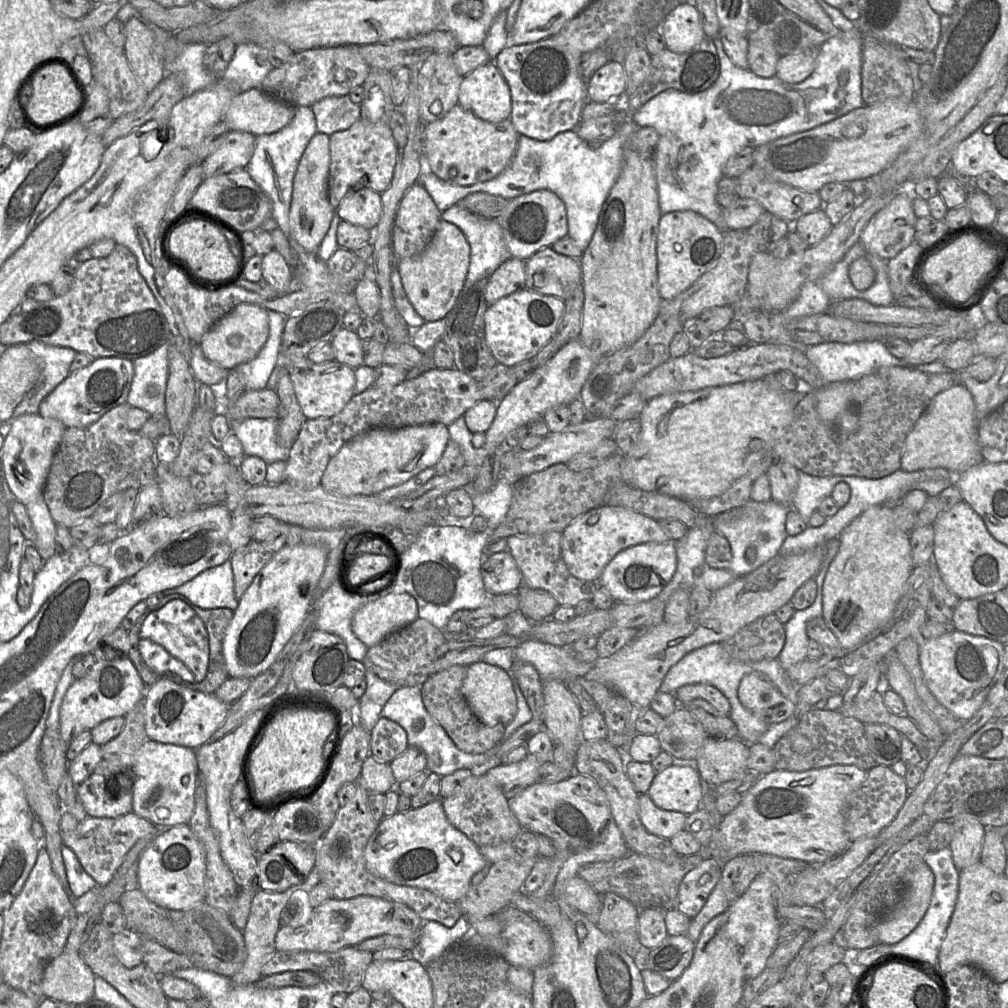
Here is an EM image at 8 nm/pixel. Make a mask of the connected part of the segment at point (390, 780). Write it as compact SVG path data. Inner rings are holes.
M369 755L363 763L360 782L369 793L385 794L395 789L397 783L389 763Z

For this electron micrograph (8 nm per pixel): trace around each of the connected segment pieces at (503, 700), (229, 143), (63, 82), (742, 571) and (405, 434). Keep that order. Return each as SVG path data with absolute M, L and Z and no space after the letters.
M482 660L468 666L462 683L462 693L475 716L485 725L507 725L517 712L513 680L507 671Z
M229 132L221 146L202 162L204 179L246 169L255 143L256 136L249 132Z
M61 65L39 68L31 77L30 85L25 110L38 123L60 118L79 104L79 92Z
M751 499L741 507L714 516L714 530L725 536L731 546L732 560L728 569L737 576L743 576L779 554L788 536L785 523L790 509L789 506L773 499L767 502L756 502Z
M430 423L398 429L374 428L347 441L332 457L321 486L343 496L370 496L400 485L427 468L434 468L449 442L448 426Z

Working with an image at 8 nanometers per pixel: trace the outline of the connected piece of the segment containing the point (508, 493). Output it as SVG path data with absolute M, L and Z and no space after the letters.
M500 478L494 486L485 493L472 493L474 514L487 518L488 526L498 525L505 519L512 501L512 487L509 481Z

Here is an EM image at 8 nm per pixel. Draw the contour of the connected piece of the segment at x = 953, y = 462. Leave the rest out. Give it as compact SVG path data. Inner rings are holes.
M962 384L954 385L932 398L926 410L908 433L900 469L913 472L943 468L960 474L983 462L978 442L978 417L973 397Z

